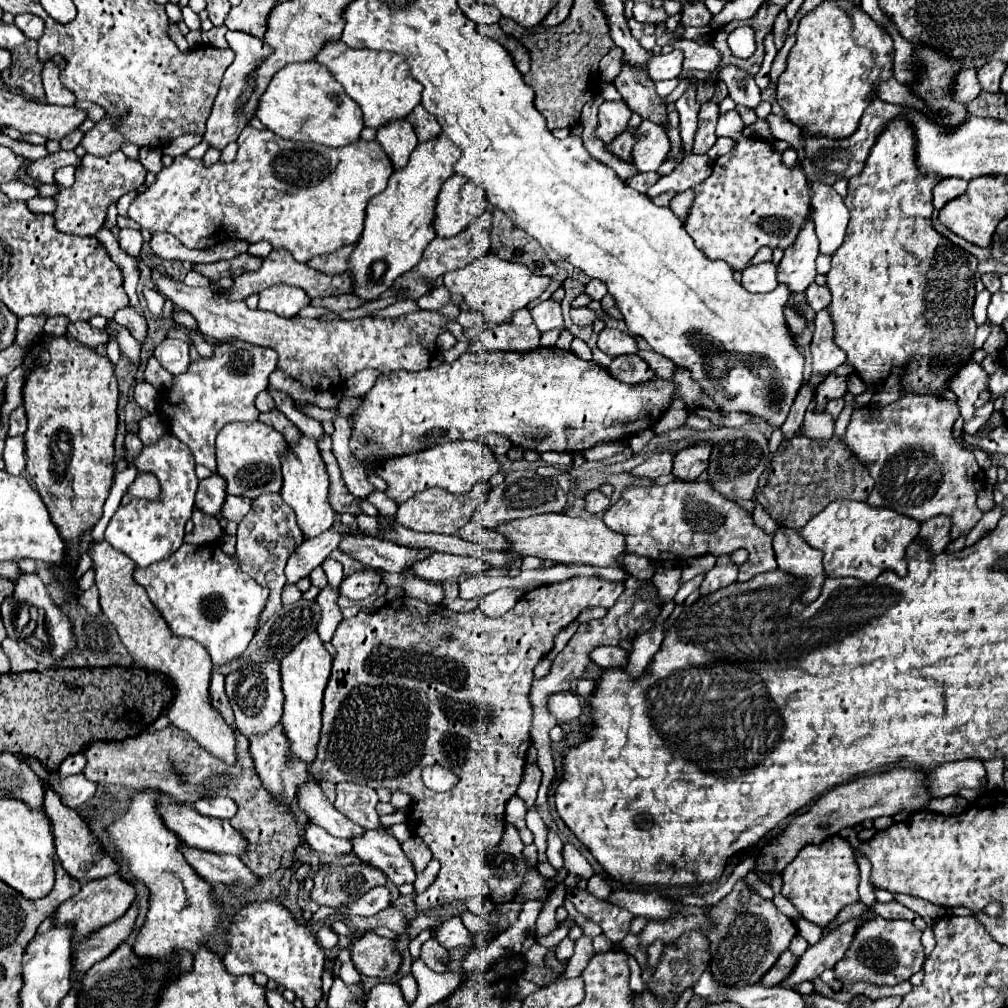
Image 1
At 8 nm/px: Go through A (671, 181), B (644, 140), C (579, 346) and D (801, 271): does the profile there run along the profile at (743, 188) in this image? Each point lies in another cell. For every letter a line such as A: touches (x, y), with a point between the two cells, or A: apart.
A: touches (706, 178)
B: apart
C: apart
D: touches (799, 230)

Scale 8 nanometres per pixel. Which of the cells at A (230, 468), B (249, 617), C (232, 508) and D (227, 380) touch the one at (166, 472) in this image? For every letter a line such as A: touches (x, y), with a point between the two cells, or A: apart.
A: apart
B: touches (160, 560)
C: apart
D: touches (184, 443)

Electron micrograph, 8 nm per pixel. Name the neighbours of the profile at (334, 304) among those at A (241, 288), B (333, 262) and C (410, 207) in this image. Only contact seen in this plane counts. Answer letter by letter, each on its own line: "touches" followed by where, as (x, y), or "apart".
A: touches (331, 295)
B: apart
C: touches (359, 297)

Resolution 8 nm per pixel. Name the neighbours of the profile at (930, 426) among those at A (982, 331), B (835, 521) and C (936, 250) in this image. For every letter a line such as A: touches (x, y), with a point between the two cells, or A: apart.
A: apart
B: touches (893, 509)
C: touches (919, 393)

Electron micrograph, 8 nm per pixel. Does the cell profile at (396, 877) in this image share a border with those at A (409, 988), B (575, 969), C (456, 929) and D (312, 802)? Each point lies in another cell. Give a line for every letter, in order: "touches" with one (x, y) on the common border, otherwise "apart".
A: apart
B: apart
C: apart
D: touches (358, 835)

